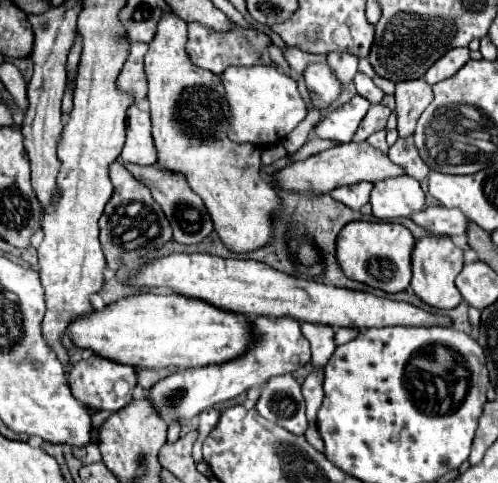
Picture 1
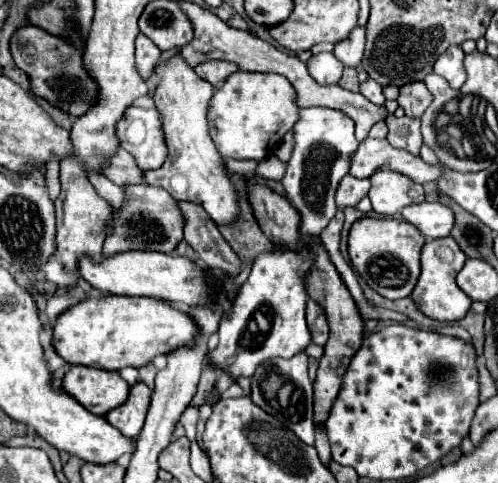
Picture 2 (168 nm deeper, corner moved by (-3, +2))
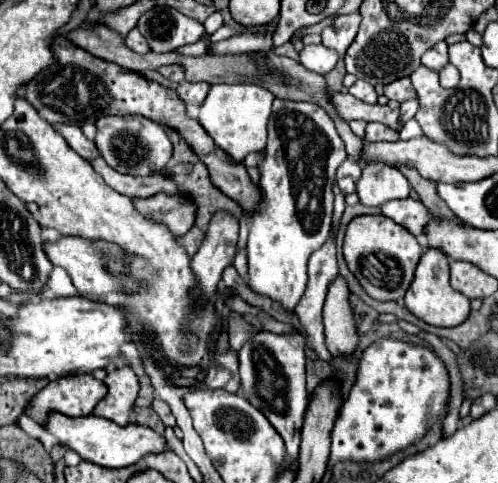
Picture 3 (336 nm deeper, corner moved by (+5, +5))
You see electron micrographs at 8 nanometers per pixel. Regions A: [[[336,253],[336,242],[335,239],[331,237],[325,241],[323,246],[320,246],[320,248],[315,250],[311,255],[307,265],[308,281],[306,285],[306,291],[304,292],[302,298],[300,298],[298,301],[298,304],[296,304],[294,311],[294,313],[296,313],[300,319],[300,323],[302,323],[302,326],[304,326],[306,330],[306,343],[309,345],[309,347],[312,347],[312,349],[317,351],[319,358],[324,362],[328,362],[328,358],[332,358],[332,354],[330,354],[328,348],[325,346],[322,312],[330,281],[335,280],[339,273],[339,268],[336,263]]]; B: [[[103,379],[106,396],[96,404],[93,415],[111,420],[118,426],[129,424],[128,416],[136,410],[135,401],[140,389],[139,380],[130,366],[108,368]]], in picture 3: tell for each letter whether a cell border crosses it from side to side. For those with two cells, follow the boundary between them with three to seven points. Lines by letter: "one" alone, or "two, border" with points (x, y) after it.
A: one
B: one

